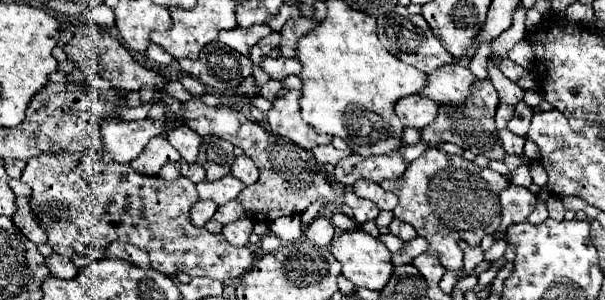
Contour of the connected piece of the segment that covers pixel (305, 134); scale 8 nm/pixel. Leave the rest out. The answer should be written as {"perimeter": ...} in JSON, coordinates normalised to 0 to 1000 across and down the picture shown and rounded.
{"perimeter":[[[464,300],[461,320],[451,333],[451,360],[441,380],[441,407],[448,420],[448,440],[488,473],[491,487],[514,500],[527,480],[547,473],[547,453],[531,453],[507,420],[494,380],[494,300]]]}

